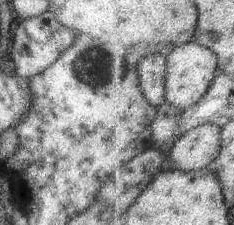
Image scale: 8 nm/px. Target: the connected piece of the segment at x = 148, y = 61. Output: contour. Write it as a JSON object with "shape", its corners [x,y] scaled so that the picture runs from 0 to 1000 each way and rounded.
{"shape":[[[658,240],[607,262],[590,280],[590,320],[603,342],[603,396],[667,480],[714,458],[709,333],[714,253],[692,240]]]}

